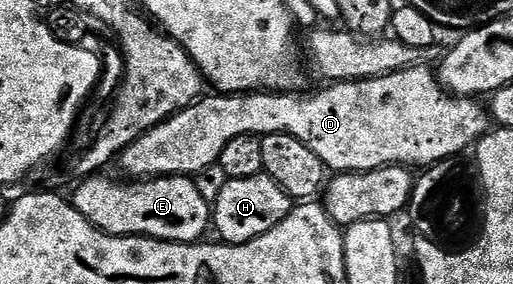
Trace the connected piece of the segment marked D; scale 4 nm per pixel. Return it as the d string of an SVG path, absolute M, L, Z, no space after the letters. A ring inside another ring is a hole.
M426 63L410 65L407 69L401 69L395 73L389 73L383 77L369 77L367 81L340 81L330 83L325 86L319 93L314 93L311 97L302 97L301 92L296 93L275 93L273 91L255 91L252 93L232 93L229 95L209 95L203 96L194 102L193 105L182 109L174 116L168 118L167 121L161 121L156 127L152 127L140 139L133 141L123 153L120 155L122 161L122 169L127 173L125 176L130 179L149 179L152 177L190 177L191 175L202 175L207 172L206 168L217 166L218 156L224 151L224 147L228 147L228 143L232 143L232 139L236 139L240 135L254 135L255 137L264 138L273 133L283 133L284 135L292 135L292 139L300 139L300 143L304 143L304 147L308 147L308 151L312 151L326 166L327 170L339 173L367 173L373 169L383 169L386 165L404 165L407 167L415 167L414 165L422 165L421 167L429 167L435 165L438 161L446 161L449 157L457 157L465 154L465 149L475 141L481 142L487 136L488 130L492 125L492 118L485 104L481 105L481 100L473 97L456 97L452 93L446 92L441 83L439 83L433 68L429 69Z

